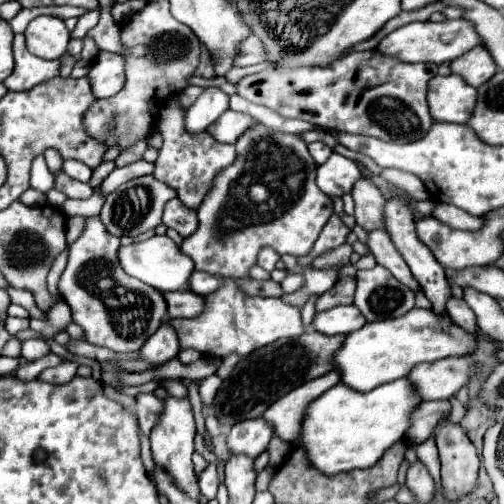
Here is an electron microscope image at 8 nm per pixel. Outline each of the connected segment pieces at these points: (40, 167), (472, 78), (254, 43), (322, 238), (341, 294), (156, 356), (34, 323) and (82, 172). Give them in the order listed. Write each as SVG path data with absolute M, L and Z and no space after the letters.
M43 155L37 156L33 161L30 186L44 193L54 187L54 176L49 172Z
M477 46L477 48L469 50L467 54L463 54L461 58L453 60L451 72L459 74L469 86L479 88L483 82L487 82L497 72L497 66L495 66L491 54L485 48Z
M251 34L241 46L241 54L237 56L235 66L251 66L251 64L259 64L265 60L267 60L267 50L263 42L259 42L259 36Z
M333 214L333 216L329 218L329 222L323 226L323 230L321 230L321 234L319 234L319 238L317 238L317 242L315 242L313 250L311 250L311 254L307 254L307 256L299 258L299 264L309 266L309 264L311 264L311 260L313 260L315 256L323 254L323 252L325 252L325 250L329 250L329 248L335 248L335 246L343 244L349 232L351 232L351 230L341 222L341 218L339 218L337 214Z
M341 278L329 292L317 298L315 310L323 312L341 304L353 304L353 296L355 296L355 278Z
M163 320L163 324L157 328L157 332L143 344L141 348L141 358L149 360L151 364L165 364L179 354L179 342L177 334L169 320Z
M59 300L51 312L47 312L47 316L43 319L30 318L29 328L45 336L47 340L53 340L55 334L59 334L61 330L67 328L67 324L71 322L71 312L69 312L69 306Z
M65 160L65 162L63 162L63 170L65 170L71 178L75 178L75 180L89 182L89 178L91 178L91 168L85 166L85 164L81 164L81 162L77 162L77 160Z

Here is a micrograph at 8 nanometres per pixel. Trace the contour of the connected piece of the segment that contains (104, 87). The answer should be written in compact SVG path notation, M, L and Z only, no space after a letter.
M101 50L95 56L87 78L91 82L91 92L95 94L95 98L111 98L111 96L115 96L125 84L123 56Z

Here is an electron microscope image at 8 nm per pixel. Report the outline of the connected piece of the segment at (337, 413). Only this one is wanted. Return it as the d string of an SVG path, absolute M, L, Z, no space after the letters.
M405 378L377 386L367 394L349 390L343 384L329 388L317 400L307 404L301 420L299 440L307 462L327 476L373 466L389 446L405 436L409 414L417 404L415 390Z

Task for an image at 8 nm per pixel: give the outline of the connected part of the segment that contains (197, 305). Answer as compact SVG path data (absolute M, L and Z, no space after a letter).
M191 290L187 292L167 292L163 294L167 302L169 318L195 318L205 310L205 296Z

